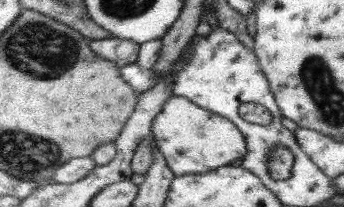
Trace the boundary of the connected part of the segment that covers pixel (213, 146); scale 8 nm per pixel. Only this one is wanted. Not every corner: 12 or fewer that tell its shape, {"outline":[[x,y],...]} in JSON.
{"outline":[[170,96],[151,134],[175,176],[243,158],[233,122]]}

